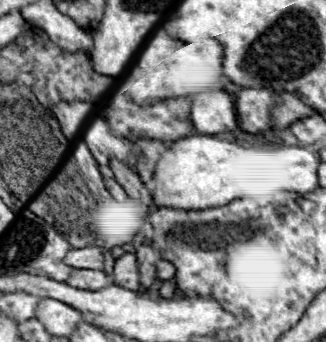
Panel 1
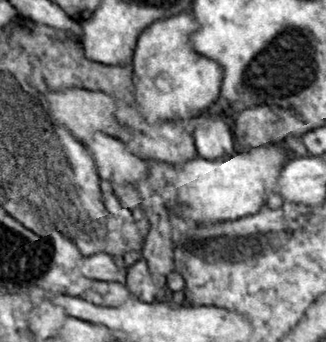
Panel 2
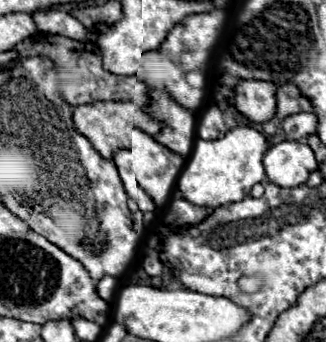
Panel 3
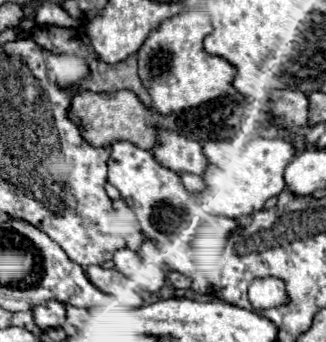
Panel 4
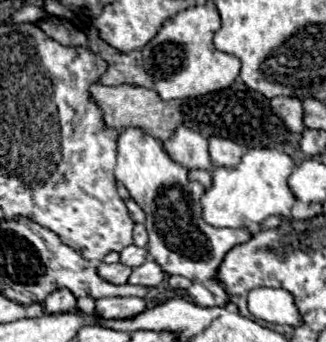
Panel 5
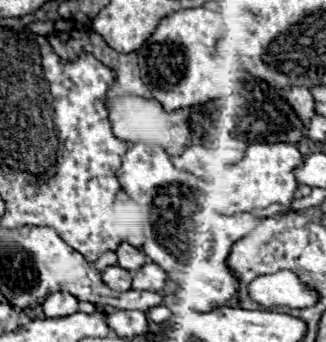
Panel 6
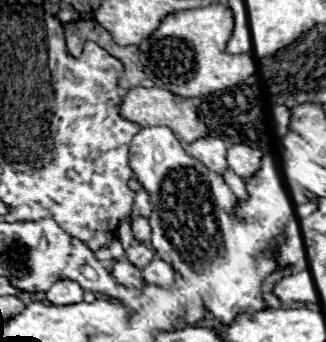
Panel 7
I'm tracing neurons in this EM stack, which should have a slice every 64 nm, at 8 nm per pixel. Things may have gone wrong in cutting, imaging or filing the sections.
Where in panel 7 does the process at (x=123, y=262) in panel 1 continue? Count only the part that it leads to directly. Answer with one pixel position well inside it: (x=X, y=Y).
(x=158, y=272)

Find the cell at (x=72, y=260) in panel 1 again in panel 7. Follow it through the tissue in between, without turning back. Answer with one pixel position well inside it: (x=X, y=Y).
(x=126, y=275)

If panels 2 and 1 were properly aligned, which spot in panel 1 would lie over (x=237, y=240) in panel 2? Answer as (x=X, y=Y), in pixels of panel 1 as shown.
(x=229, y=226)

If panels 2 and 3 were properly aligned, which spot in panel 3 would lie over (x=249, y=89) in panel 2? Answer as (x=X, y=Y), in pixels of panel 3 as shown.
(x=234, y=63)

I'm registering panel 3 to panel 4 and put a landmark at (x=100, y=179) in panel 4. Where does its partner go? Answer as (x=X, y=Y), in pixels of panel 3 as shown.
(x=120, y=191)

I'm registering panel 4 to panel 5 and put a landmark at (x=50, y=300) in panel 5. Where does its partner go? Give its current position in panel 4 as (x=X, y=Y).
(x=45, y=305)

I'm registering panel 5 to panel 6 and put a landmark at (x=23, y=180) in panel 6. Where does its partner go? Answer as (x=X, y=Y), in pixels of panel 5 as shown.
(x=17, y=176)

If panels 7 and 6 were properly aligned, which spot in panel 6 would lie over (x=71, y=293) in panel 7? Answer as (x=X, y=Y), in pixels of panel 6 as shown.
(x=70, y=302)

